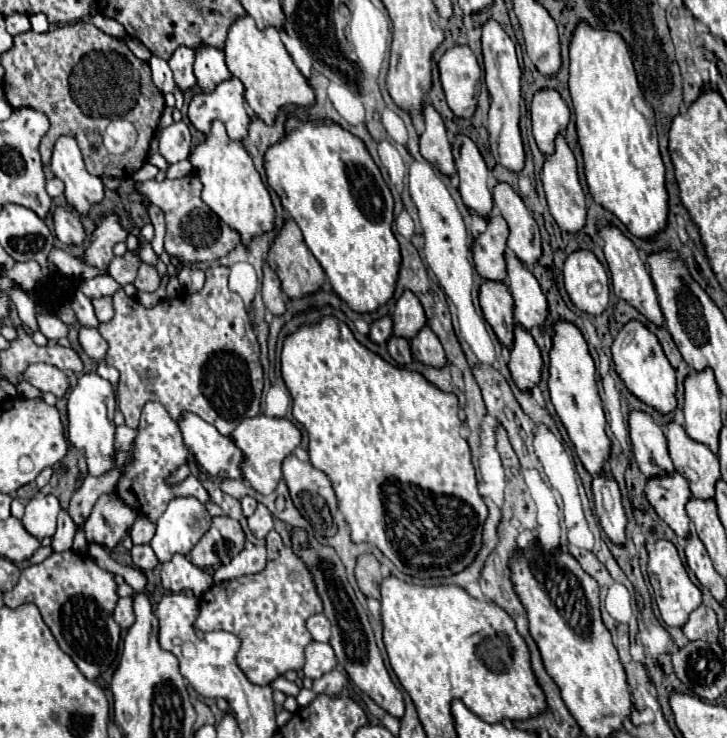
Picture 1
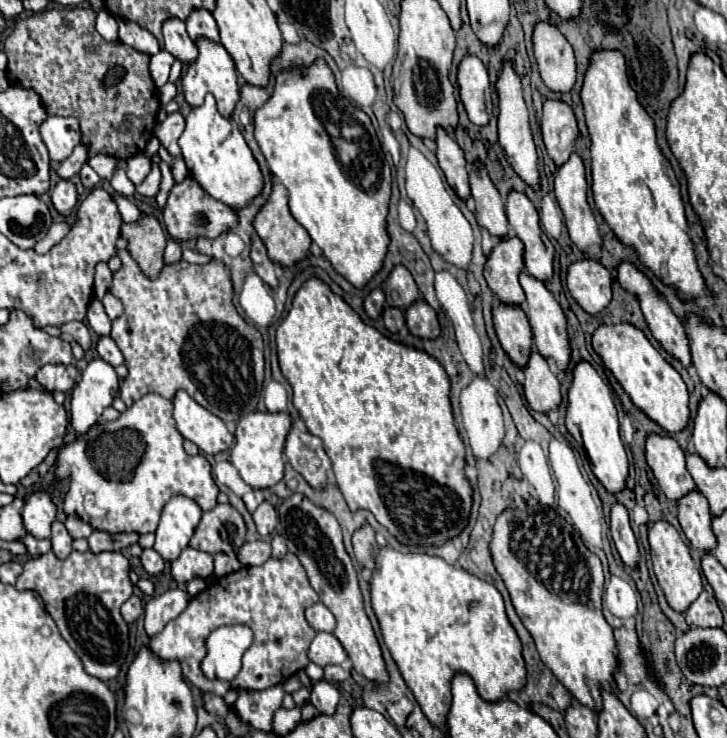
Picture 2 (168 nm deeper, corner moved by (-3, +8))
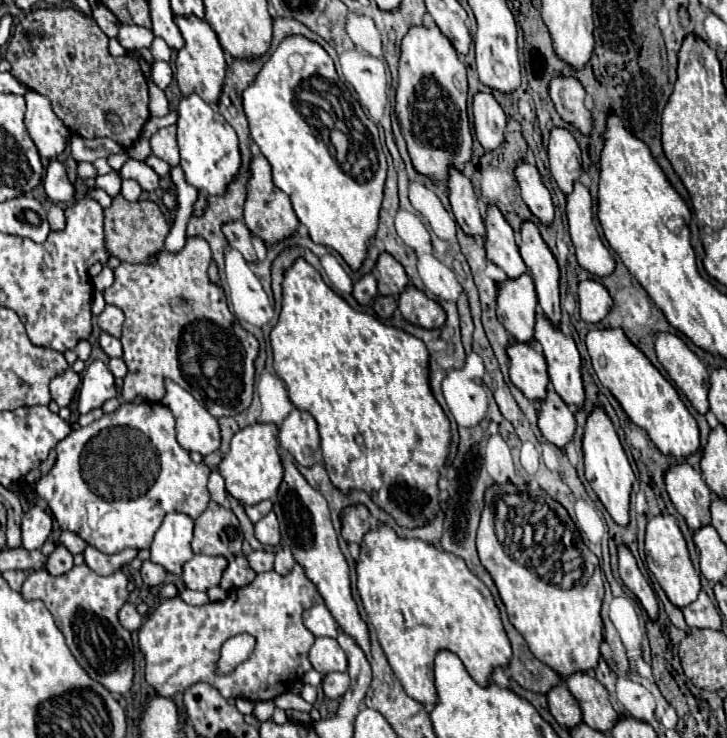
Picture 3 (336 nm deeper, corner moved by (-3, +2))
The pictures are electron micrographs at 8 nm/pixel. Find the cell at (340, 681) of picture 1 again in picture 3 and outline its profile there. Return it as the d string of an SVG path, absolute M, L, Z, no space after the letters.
M327 673L323 677L323 691L329 699L341 699L349 689L349 675L347 673Z

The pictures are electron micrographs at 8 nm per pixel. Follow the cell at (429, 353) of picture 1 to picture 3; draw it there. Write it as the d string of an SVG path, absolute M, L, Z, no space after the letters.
M407 285L401 293L399 293L399 311L401 315L419 327L425 329L437 329L445 323L445 311L443 307L429 299L423 291L419 291L413 285Z

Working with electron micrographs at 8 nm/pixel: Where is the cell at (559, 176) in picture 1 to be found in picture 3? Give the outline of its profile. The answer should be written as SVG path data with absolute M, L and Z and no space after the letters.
M575 183L573 193L567 195L567 219L577 263L591 275L611 275L615 269L615 259L603 245L597 227L593 225L593 201L589 189L581 183Z

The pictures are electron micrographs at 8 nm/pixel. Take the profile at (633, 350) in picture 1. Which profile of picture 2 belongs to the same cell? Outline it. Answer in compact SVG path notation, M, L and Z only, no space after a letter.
M601 325L593 333L593 349L601 355L605 367L615 375L615 379L623 385L631 401L643 409L655 423L659 423L667 433L681 431L689 419L689 395L685 381L675 371L671 363L663 359L663 355L651 345L645 333L631 325Z

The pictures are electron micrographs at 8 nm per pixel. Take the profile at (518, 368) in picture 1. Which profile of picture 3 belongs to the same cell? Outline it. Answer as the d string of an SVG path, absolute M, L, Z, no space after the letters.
M549 387L549 395L541 401L541 413L539 413L539 429L541 429L541 435L565 449L565 445L569 441L573 441L573 435L575 435L575 417L571 413L569 407L565 407L565 403L561 403L561 399L557 399L557 393Z

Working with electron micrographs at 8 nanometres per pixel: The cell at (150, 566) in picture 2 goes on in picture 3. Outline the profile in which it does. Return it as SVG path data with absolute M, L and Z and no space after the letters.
M143 561L143 567L141 567L141 579L143 579L145 585L149 585L149 587L163 585L165 575L167 575L167 571L165 571L161 565L155 565L155 563L151 563L151 561Z

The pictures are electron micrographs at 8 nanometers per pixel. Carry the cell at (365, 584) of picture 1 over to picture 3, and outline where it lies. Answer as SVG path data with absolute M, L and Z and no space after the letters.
M351 505L341 511L341 535L349 543L361 543L365 531L369 531L369 511L365 505Z

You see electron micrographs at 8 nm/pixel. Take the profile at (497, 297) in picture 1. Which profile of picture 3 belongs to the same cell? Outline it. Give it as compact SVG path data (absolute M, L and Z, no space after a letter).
M527 343L511 345L507 349L507 355L511 361L511 369L509 369L511 383L517 389L521 389L521 393L531 403L543 401L549 389L549 373L547 373L545 357Z

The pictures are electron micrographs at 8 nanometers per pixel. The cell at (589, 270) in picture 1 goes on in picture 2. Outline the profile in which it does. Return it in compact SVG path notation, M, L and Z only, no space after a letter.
M581 259L567 269L567 289L587 313L595 315L611 301L611 275L599 261Z

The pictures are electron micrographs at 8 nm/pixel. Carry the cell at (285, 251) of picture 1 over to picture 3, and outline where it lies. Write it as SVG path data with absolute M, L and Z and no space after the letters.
M261 153L253 155L249 171L251 171L251 177L247 181L247 199L245 199L245 207L243 207L245 209L245 225L251 229L253 235L263 239L265 245L277 243L297 231L299 219L293 211L289 195L285 195L281 189L275 187L273 179L271 179L269 163L265 163L265 157Z

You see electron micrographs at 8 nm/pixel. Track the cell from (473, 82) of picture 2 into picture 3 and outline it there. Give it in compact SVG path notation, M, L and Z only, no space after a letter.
M477 93L473 99L475 135L483 149L497 149L505 141L505 113L491 93Z

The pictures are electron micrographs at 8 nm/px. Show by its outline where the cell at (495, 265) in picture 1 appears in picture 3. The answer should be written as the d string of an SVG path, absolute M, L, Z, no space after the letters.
M529 275L507 279L499 287L497 317L503 327L519 341L533 345L533 327L537 315L537 293Z

